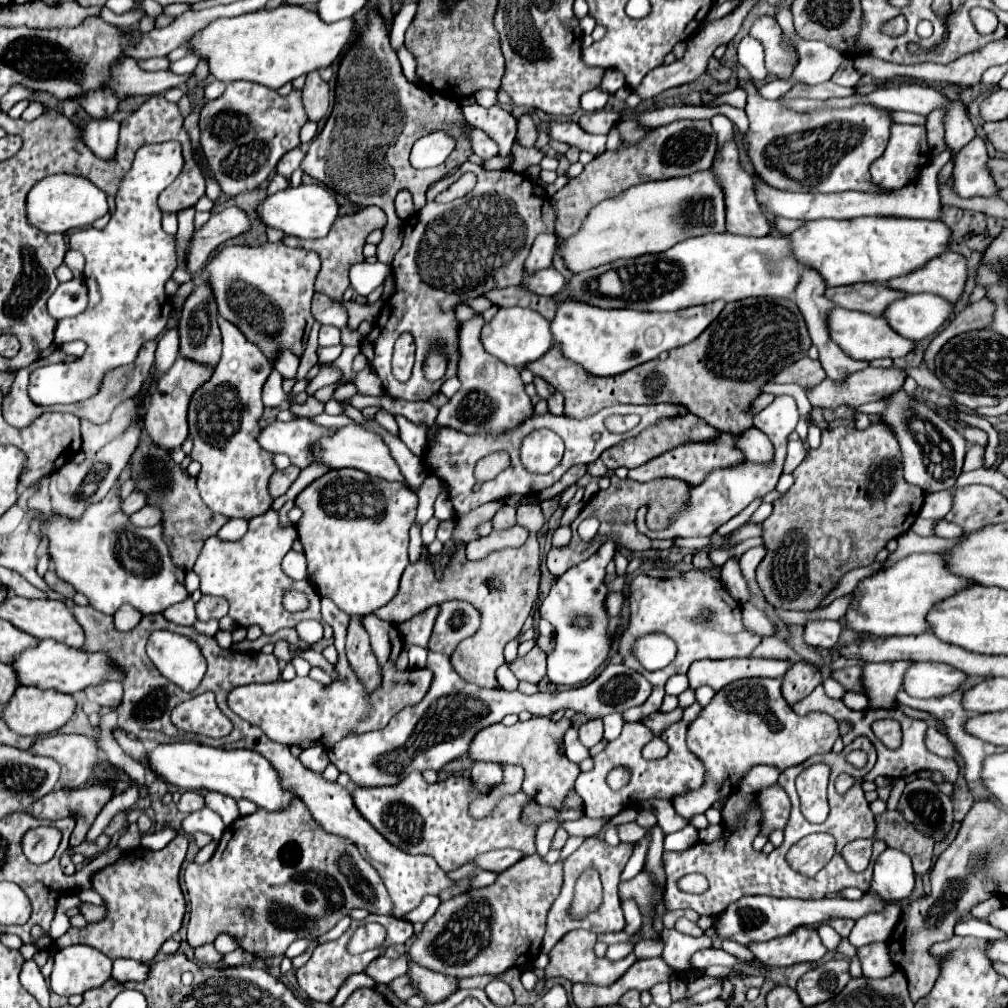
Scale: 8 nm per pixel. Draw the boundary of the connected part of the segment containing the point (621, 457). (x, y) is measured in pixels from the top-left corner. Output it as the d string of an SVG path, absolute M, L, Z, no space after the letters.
M688 412L684 416L676 416L676 418L660 418L656 424L652 424L650 428L646 428L644 432L640 432L638 436L634 438L628 438L628 440L622 440L618 442L614 448L608 448L606 452L602 452L602 460L604 464L610 468L610 470L616 470L620 466L626 466L626 468L636 468L638 464L644 464L664 452L668 452L670 448L678 448L682 444L688 444L688 442L702 442L702 440L716 440L718 434L722 430L718 428L712 428L706 420L698 418L696 414Z

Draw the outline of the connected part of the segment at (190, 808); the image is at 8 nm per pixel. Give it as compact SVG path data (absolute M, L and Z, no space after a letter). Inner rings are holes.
M184 792L176 806L178 806L180 812L190 814L190 812L196 812L196 810L204 808L204 798L198 792Z

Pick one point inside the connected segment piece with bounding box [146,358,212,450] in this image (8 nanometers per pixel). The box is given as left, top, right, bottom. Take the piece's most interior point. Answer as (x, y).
(167, 420)

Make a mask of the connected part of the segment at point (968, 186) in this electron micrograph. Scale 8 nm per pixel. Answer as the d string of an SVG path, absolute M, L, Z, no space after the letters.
M974 138L958 152L952 174L954 190L962 198L994 196L998 190L988 172L988 152L982 138Z

